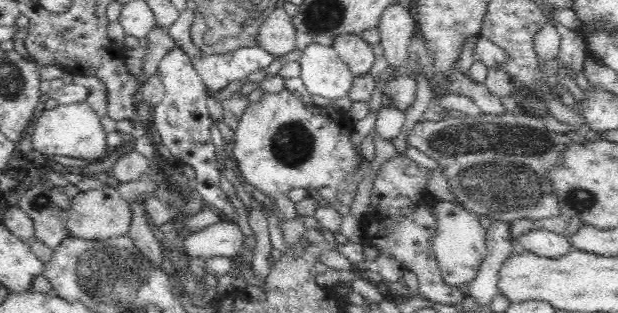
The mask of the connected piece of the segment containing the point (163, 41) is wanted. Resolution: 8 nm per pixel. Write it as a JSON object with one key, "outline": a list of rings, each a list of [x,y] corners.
{"outline":[[[153,26],[147,34],[149,44],[147,44],[145,60],[143,61],[143,70],[140,76],[137,76],[139,85],[136,86],[133,104],[135,108],[139,108],[144,102],[141,92],[145,85],[152,77],[157,75],[160,60],[169,52],[169,50],[177,47],[176,40],[169,34],[168,30]]]}

